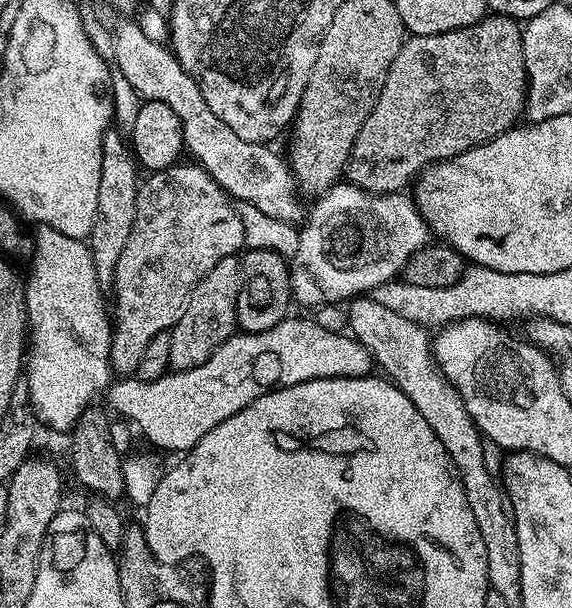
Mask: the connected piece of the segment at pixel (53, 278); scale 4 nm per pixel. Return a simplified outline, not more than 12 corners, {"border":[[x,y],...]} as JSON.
{"border":[[37,225],[33,414],[68,434],[115,378],[88,244]]}

